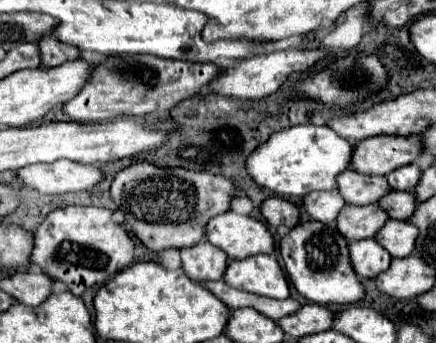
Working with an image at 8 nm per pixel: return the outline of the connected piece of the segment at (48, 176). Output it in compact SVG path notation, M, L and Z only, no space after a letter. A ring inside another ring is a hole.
M59 159L55 163L39 163L19 169L19 179L23 185L37 189L39 193L73 193L89 191L105 179L103 165L83 165L69 159Z

